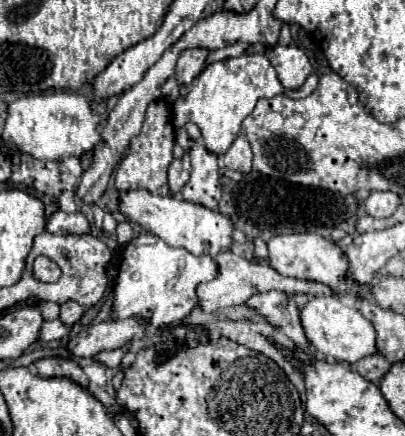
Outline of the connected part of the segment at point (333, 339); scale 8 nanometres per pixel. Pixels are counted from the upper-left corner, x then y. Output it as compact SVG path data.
M316 296L306 302L300 310L300 322L308 342L326 358L346 360L350 364L358 362L364 356L376 354L376 332L370 320L356 310L356 297Z

